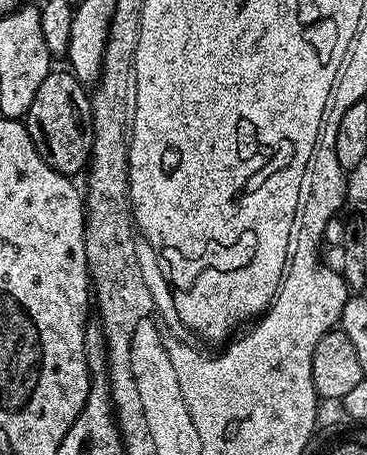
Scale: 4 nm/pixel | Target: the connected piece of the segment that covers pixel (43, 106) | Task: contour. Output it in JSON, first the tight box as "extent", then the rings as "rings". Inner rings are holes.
{"extent":[25,71,93,149],"rings":[[[52,71],[37,87],[33,107],[29,107],[25,124],[33,139],[33,147],[42,149],[91,149],[93,147],[93,119],[91,118],[91,99],[84,82],[78,81],[70,71]]]}

